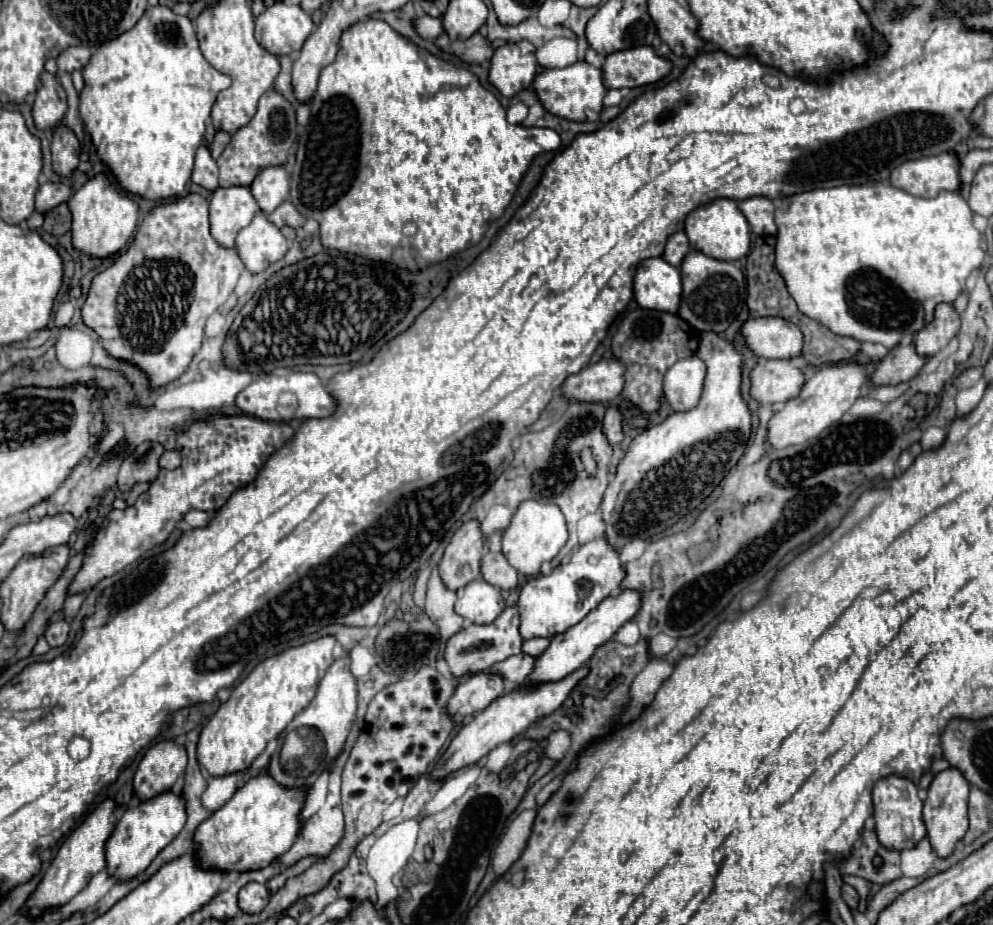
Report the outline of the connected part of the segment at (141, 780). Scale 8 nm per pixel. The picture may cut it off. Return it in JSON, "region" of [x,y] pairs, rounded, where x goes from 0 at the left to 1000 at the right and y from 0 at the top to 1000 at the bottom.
{"region":[[[164,800],[148,811],[134,841],[134,858],[146,867],[170,856],[178,841],[186,835],[188,815],[184,806]]]}

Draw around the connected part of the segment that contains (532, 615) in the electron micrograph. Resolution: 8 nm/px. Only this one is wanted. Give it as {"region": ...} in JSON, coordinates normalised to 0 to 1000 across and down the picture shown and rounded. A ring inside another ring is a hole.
{"region":[[[609,582],[581,592],[573,608],[563,610],[555,621],[535,625],[523,640],[523,685],[527,692],[533,690],[557,690],[571,679],[585,672],[605,649],[623,636],[629,618],[623,608],[623,599],[611,588]]]}

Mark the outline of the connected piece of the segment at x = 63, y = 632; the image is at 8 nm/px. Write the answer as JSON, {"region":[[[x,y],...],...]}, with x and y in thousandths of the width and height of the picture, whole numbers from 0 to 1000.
{"region":[[[59,670],[45,681],[45,690],[47,690],[51,701],[61,698],[67,692],[67,685],[69,685],[69,672],[67,670]]]}

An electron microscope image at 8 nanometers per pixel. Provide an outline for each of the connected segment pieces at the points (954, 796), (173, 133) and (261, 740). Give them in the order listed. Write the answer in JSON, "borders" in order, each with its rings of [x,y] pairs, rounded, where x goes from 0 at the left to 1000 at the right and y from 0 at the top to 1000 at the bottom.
{"borders":[[[[954,830],[940,839],[940,845],[934,854],[934,865],[930,871],[930,886],[934,893],[934,904],[938,908],[938,915],[944,919],[948,928],[956,925],[962,917],[962,910],[968,908],[974,899],[974,861],[976,861],[976,848],[972,839],[964,830]]],[[[150,6],[136,30],[116,43],[102,48],[84,74],[86,93],[80,102],[80,123],[98,158],[100,171],[112,182],[120,199],[152,216],[180,212],[192,192],[196,162],[204,156],[206,132],[219,102],[233,93],[233,84],[217,76],[202,58],[196,30],[188,17],[176,15],[170,6]]],[[[327,688],[299,701],[291,701],[275,711],[265,714],[257,724],[235,744],[233,755],[221,763],[204,787],[198,804],[198,822],[210,839],[229,839],[247,835],[253,824],[267,811],[271,800],[277,800],[289,783],[317,752],[319,742],[335,716],[337,690]]]]}

